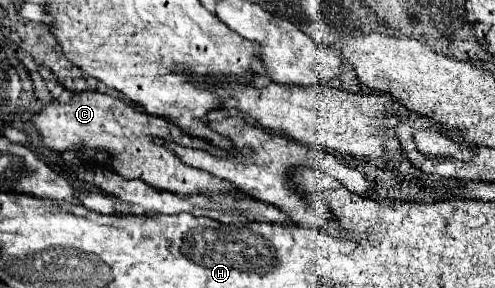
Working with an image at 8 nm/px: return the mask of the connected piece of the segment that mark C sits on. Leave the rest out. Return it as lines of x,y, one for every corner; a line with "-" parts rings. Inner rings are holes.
80,91
80,93
72,93
66,103
52,101
42,111
34,113
30,121
40,133
46,149
66,151
72,149
74,145
90,145
90,147
102,145
102,149
106,149
112,155
110,169
114,169
126,179
142,179
152,187
166,189
180,195
198,193
198,191
220,193
222,189
234,189
232,185
226,185
226,181
218,181
218,177
212,177
206,171
198,171
198,169
190,169
188,165
182,165
182,161
178,161
178,157
174,157
168,149
162,149
152,143
152,137
162,137
192,149
208,149
206,139
186,135
178,127
170,125
170,121
166,121
164,117
148,115
122,99
102,95
96,91

